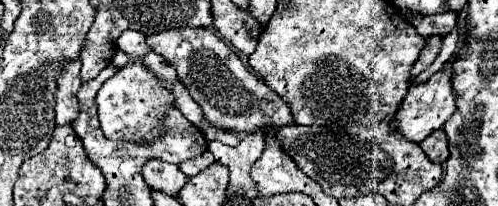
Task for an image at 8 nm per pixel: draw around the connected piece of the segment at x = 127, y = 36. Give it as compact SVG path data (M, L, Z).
M123 31L117 39L117 47L131 55L131 63L119 69L119 73L113 75L109 81L105 81L97 93L95 101L99 107L101 129L109 139L121 139L121 141L133 141L133 143L151 141L163 133L159 119L163 117L169 105L175 105L175 101L171 93L165 89L165 85L159 83L159 79L151 71L147 71L143 63L139 63L139 55L145 55L151 51L141 31Z

